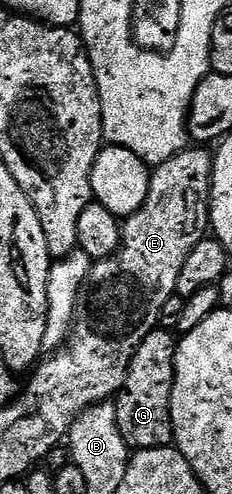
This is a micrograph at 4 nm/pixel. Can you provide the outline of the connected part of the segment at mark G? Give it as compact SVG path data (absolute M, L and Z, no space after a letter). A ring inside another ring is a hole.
M157 329L141 341L114 400L117 429L121 429L121 437L128 448L135 451L172 446L175 437L175 431L171 428L171 398L175 384L177 339L163 330Z

